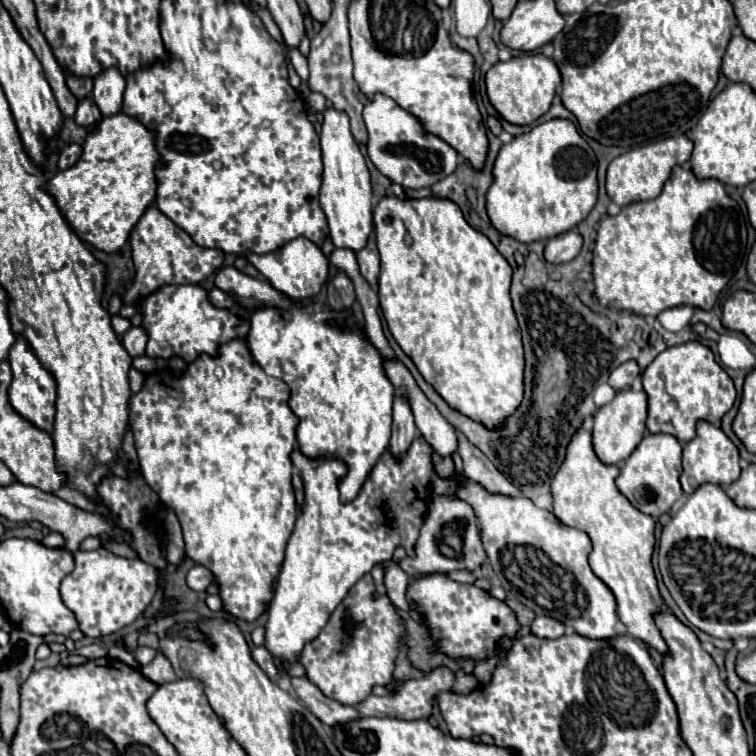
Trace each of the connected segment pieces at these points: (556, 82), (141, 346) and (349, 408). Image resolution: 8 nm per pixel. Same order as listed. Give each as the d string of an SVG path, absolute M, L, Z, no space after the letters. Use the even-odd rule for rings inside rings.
M543 53L533 55L519 55L511 61L499 61L495 63L487 75L487 95L491 105L499 111L499 115L515 125L531 125L535 119L539 119L547 109L551 107L551 101L561 85L561 73L553 59L545 57Z
M131 327L123 335L123 347L127 349L127 353L131 357L145 355L145 343L147 343L147 335L145 335L145 331L141 327Z
M313 301L303 307L265 307L251 317L251 331L245 339L253 361L271 377L289 385L289 407L297 415L297 443L307 457L341 457L349 465L345 481L341 481L341 501L353 501L361 489L369 469L385 451L391 437L391 407L395 387L385 375L383 359L371 345L361 327L349 325L351 311L333 311L327 303Z

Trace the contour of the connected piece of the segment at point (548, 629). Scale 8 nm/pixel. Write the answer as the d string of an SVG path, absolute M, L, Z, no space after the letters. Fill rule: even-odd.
M535 617L531 629L533 629L533 635L547 637L547 639L557 639L557 637L561 637L565 633L563 623L559 623L553 617Z

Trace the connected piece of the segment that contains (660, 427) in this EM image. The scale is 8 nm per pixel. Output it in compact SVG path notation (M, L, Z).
M699 341L681 343L659 353L643 371L643 389L649 397L649 433L669 433L681 443L693 439L693 427L699 419L709 423L721 421L737 397L733 379L715 361L713 351Z

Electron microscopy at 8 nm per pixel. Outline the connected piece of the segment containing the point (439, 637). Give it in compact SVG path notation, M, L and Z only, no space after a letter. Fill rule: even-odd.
M429 573L411 581L407 587L407 603L421 615L421 623L435 641L435 651L451 659L473 659L473 663L489 657L505 659L507 649L499 645L501 639L515 639L521 629L517 613L505 601L491 597L489 591L475 585L457 583L443 573Z

